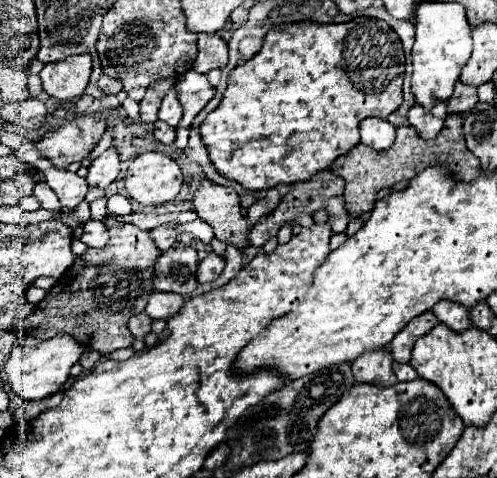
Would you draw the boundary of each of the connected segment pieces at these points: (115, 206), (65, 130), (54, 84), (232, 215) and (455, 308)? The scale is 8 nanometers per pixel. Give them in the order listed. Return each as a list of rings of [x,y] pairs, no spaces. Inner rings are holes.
[[[112,195],[108,197],[108,211],[116,215],[128,215],[132,213],[132,203],[124,195]]]
[[[80,115],[74,121],[62,125],[62,127],[54,127],[54,129],[46,131],[44,139],[40,139],[36,143],[36,147],[38,147],[38,151],[46,159],[50,159],[54,163],[54,167],[66,169],[70,163],[86,159],[90,155],[90,151],[98,145],[98,141],[100,141],[100,137],[102,137],[104,131],[106,131],[106,125],[104,125],[102,119],[96,119],[94,115]]]
[[[72,55],[60,63],[48,63],[40,71],[44,91],[60,101],[72,101],[80,97],[90,81],[92,59],[90,55]]]
[[[204,179],[200,189],[194,193],[192,205],[198,217],[212,225],[212,229],[216,231],[216,239],[238,249],[250,245],[250,227],[246,217],[242,215],[240,195],[234,189],[214,185],[212,181]]]
[[[440,301],[436,303],[436,307],[432,309],[432,313],[438,317],[440,323],[444,323],[446,327],[450,327],[452,331],[466,331],[472,327],[470,317],[468,317],[468,309],[460,307],[458,303],[452,301]]]

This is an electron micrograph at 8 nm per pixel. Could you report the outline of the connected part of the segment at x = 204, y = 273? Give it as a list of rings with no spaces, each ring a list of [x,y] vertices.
[[[208,253],[200,265],[198,265],[198,283],[208,283],[208,281],[214,281],[224,269],[224,259],[218,257],[216,253]]]

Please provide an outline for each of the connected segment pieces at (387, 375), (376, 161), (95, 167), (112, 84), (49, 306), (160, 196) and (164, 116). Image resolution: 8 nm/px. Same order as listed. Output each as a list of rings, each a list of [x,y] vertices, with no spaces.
[[[386,349],[368,351],[360,355],[352,365],[352,375],[356,383],[372,383],[380,387],[388,387],[396,383],[396,375],[392,371],[392,355]]]
[[[450,115],[440,135],[432,141],[424,141],[422,137],[418,137],[416,129],[408,125],[408,127],[398,127],[396,141],[386,151],[374,151],[372,147],[366,147],[360,143],[354,149],[350,149],[348,153],[340,155],[332,163],[332,171],[346,181],[344,205],[348,209],[348,217],[358,219],[360,215],[372,211],[374,197],[380,189],[390,189],[404,179],[414,179],[426,167],[434,167],[434,165],[448,169],[448,173],[456,181],[462,181],[462,183],[468,183],[478,177],[480,161],[466,149],[464,133],[462,133],[462,115]]]
[[[110,147],[108,151],[104,151],[98,159],[92,161],[92,165],[88,167],[88,175],[86,175],[86,183],[88,187],[108,187],[120,173],[120,159],[114,147]]]
[[[102,75],[100,77],[100,81],[98,81],[98,85],[100,85],[100,89],[104,91],[104,93],[112,93],[112,95],[116,95],[116,93],[120,93],[122,91],[122,87],[120,87],[120,81],[116,79],[108,79],[106,75]]]
[[[118,225],[110,229],[110,241],[102,249],[86,249],[74,259],[72,267],[58,279],[48,291],[46,299],[40,301],[30,319],[20,329],[20,335],[48,339],[58,333],[74,337],[78,343],[96,349],[102,355],[110,355],[120,347],[128,347],[134,335],[128,331],[128,319],[142,313],[148,297],[152,295],[154,263],[160,257],[150,233],[142,233],[132,245],[120,245]]]
[[[142,153],[128,167],[126,191],[140,205],[158,207],[176,199],[182,183],[184,173],[172,157],[164,153]]]
[[[172,89],[164,101],[162,101],[162,107],[160,107],[160,113],[158,113],[158,119],[168,123],[170,127],[178,127],[178,121],[182,119],[182,107],[180,107],[180,101],[176,99],[176,89]]]

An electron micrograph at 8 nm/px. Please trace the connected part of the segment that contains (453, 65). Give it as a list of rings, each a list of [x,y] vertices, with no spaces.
[[[422,3],[416,7],[416,43],[412,49],[412,93],[416,103],[430,111],[434,103],[448,101],[460,79],[462,67],[472,55],[472,27],[460,3]]]

